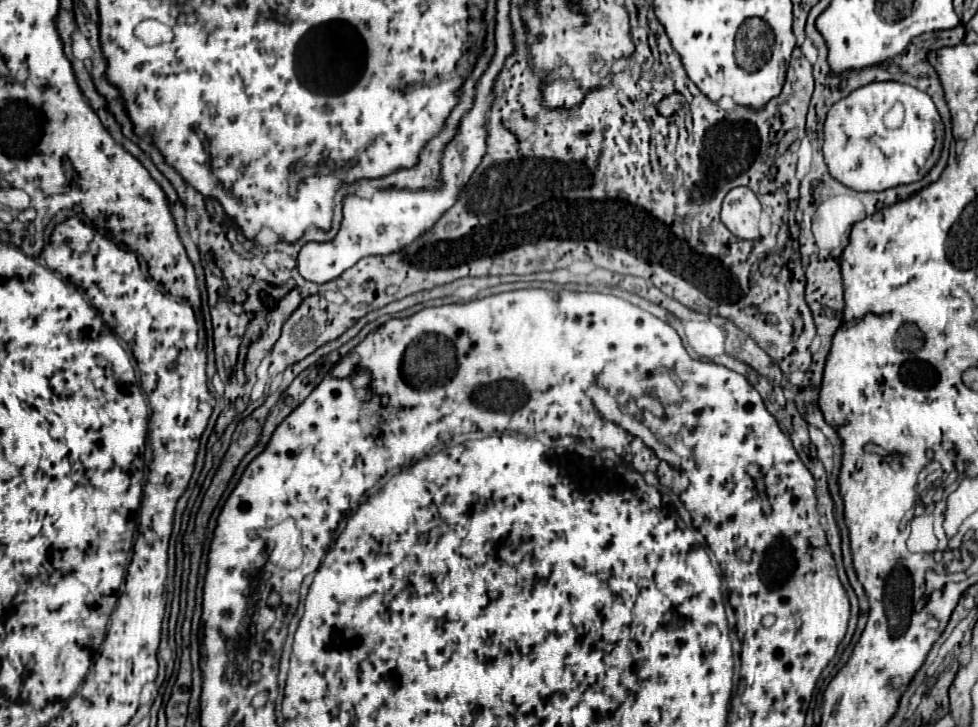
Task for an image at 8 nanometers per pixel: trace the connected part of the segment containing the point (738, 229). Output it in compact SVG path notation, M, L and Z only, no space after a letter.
M748 187L732 189L722 203L722 223L740 239L760 239L760 201Z

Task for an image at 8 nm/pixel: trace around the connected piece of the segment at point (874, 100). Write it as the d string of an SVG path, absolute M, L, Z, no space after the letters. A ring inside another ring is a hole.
M884 81L884 83L870 83L866 87L860 87L858 91L852 91L846 99L840 99L838 103L832 105L828 111L823 126L823 155L830 175L840 181L842 185L854 189L854 191L884 191L890 187L898 187L904 183L914 183L920 181L928 171L936 165L940 153L942 153L942 143L944 143L944 125L938 115L938 109L934 101L928 97L928 93L896 83L896 81ZM900 101L904 105L904 123L900 129L886 129L882 123L884 113Z

